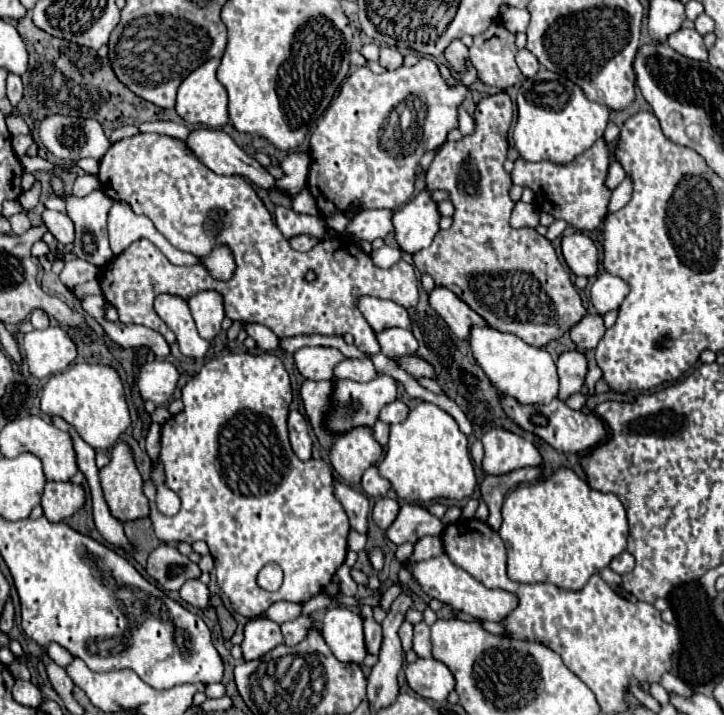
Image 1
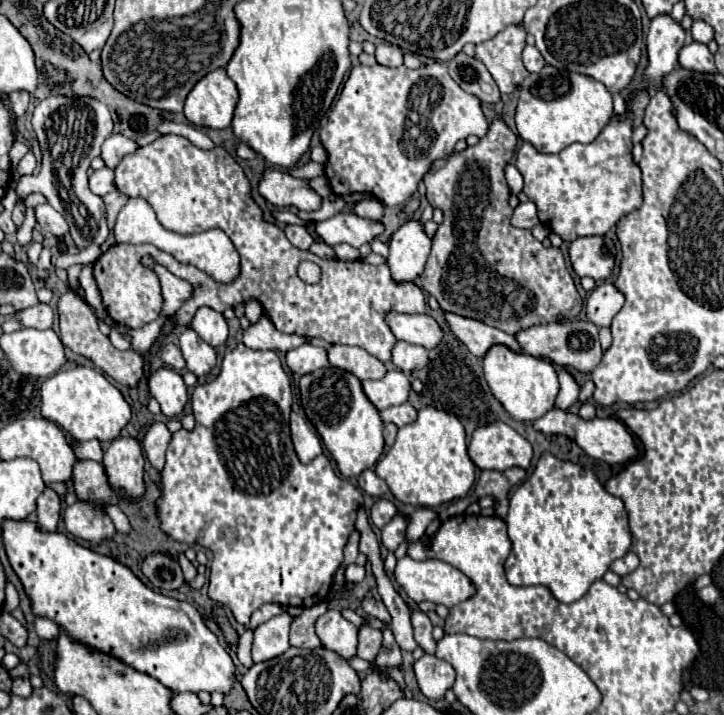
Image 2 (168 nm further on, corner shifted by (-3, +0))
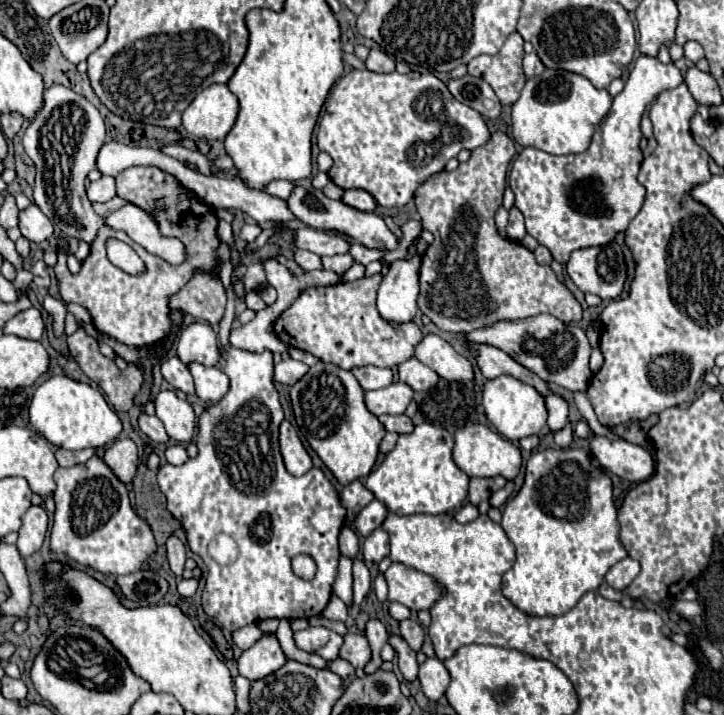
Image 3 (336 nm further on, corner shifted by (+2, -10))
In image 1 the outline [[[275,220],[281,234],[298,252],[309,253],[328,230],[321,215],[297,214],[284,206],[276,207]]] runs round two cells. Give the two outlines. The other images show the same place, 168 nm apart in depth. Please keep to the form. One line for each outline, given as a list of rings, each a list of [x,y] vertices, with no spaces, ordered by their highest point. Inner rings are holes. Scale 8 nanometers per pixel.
[[[276,207],[276,225],[287,241],[295,236],[309,235],[322,240],[328,230],[328,226],[321,215],[297,214],[291,208]]]
[[[301,235],[295,236],[295,238],[291,238],[288,240],[291,247],[293,247],[298,252],[306,252],[309,253],[310,250],[321,241],[318,238],[314,238],[309,235]]]

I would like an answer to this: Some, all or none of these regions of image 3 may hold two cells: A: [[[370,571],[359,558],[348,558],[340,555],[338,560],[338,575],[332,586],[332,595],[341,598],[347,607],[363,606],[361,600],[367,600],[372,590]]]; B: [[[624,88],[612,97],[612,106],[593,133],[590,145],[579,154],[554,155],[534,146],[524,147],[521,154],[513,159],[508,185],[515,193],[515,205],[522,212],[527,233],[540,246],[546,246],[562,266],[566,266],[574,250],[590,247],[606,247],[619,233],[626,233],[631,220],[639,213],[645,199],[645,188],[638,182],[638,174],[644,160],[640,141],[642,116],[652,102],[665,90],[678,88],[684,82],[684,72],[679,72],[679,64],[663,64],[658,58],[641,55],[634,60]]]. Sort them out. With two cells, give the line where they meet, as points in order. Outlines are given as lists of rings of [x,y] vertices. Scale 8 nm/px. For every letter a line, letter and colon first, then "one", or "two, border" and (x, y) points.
A: two, border (353, 559), (351, 564), (351, 587), (354, 604)
B: one

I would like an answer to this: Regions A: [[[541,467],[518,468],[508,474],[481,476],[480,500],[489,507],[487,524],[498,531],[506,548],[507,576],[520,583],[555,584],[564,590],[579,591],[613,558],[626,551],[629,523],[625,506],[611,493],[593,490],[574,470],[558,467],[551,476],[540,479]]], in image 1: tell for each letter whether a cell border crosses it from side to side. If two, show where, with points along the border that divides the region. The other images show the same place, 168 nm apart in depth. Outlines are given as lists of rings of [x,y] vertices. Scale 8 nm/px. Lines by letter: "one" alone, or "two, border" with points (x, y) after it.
A: two, border (539, 478), (531, 482), (518, 484), (503, 499), (501, 523), (498, 531)

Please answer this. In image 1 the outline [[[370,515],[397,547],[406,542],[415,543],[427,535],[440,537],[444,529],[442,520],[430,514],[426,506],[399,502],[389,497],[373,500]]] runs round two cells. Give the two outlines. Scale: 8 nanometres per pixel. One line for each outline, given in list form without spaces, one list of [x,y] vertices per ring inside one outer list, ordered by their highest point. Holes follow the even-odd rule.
[[[381,497],[373,500],[370,515],[373,522],[377,524],[377,527],[386,531],[387,528],[393,524],[395,518],[397,518],[399,510],[399,500],[389,497]]]
[[[400,502],[397,518],[386,530],[386,537],[399,547],[406,542],[417,542],[427,535],[440,537],[443,522],[426,510],[426,506]]]

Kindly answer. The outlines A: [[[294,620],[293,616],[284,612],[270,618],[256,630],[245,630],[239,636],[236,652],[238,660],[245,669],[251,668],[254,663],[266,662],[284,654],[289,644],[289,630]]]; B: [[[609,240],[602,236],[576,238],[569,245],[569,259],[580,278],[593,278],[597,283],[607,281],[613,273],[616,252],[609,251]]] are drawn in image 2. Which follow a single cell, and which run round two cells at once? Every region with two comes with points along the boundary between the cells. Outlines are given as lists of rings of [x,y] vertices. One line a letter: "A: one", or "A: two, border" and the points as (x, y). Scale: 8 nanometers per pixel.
A: two, border (253, 631), (250, 656), (255, 662)
B: one

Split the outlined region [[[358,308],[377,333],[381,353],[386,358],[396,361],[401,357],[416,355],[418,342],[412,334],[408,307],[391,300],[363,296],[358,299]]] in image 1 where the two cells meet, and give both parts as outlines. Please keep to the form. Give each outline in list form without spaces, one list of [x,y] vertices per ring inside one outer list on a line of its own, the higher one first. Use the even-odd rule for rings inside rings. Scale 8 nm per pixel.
[[[363,296],[358,299],[358,308],[376,333],[394,327],[412,331],[408,307],[400,306],[391,300]]]
[[[387,328],[377,333],[381,345],[381,353],[386,358],[399,359],[405,356],[414,356],[417,353],[418,342],[412,331],[404,328]]]

